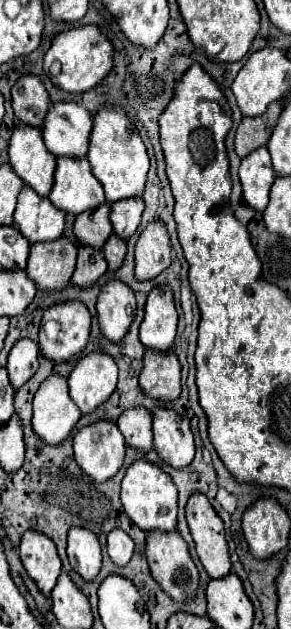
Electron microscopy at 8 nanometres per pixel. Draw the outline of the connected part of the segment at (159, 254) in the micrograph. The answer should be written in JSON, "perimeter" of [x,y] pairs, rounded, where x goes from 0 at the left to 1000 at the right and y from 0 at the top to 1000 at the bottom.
{"perimeter":[[[526,350],[485,369],[464,391],[464,439],[512,445],[553,436],[588,420],[588,391],[574,359],[553,350]]]}

